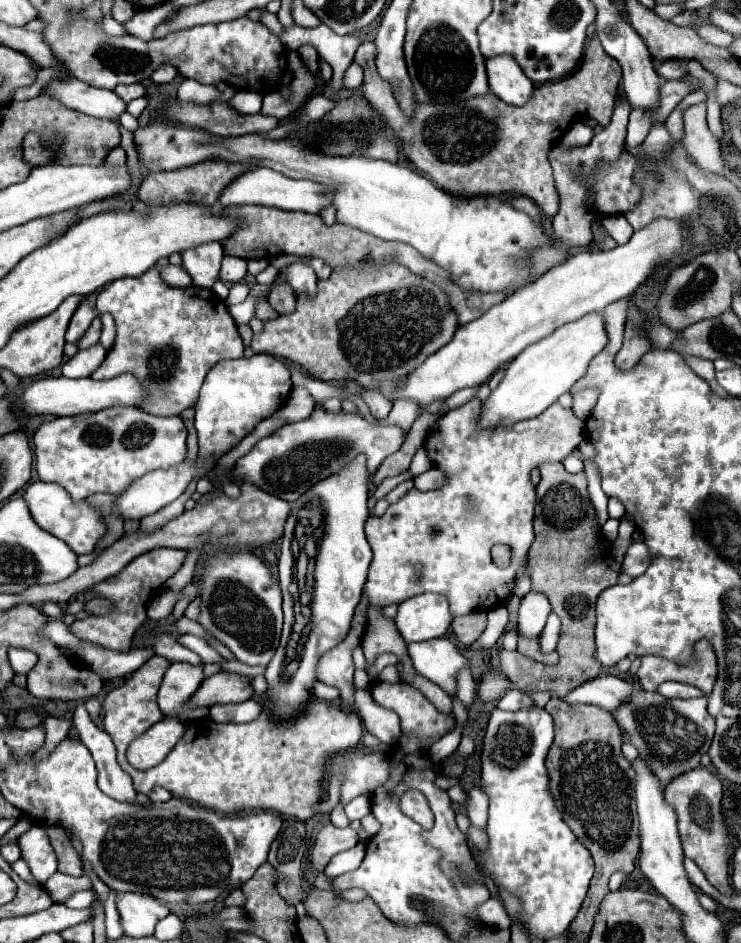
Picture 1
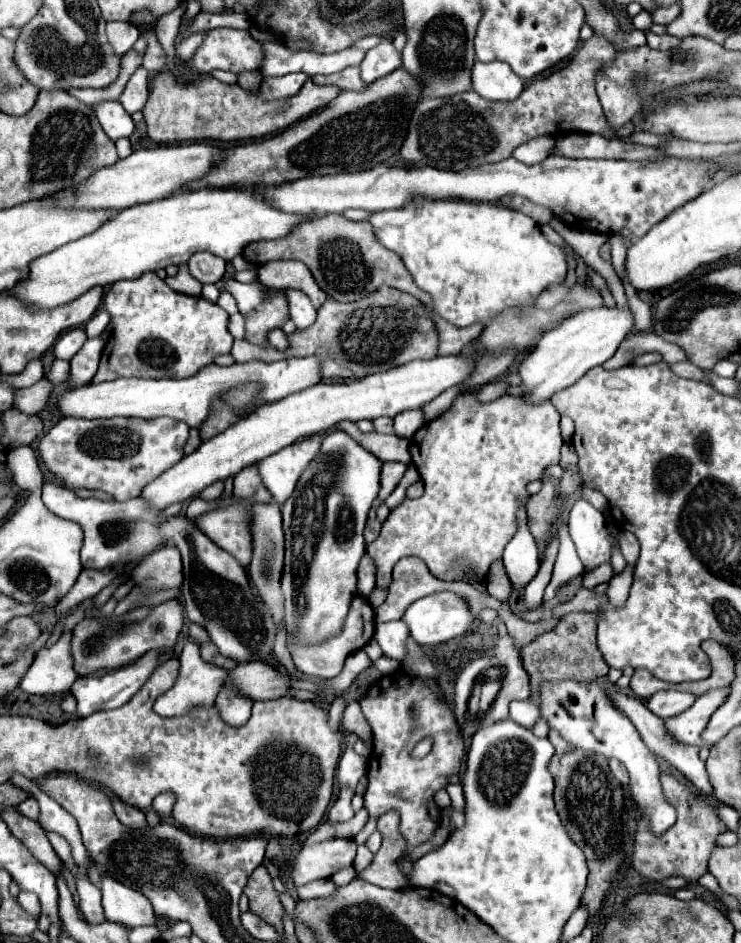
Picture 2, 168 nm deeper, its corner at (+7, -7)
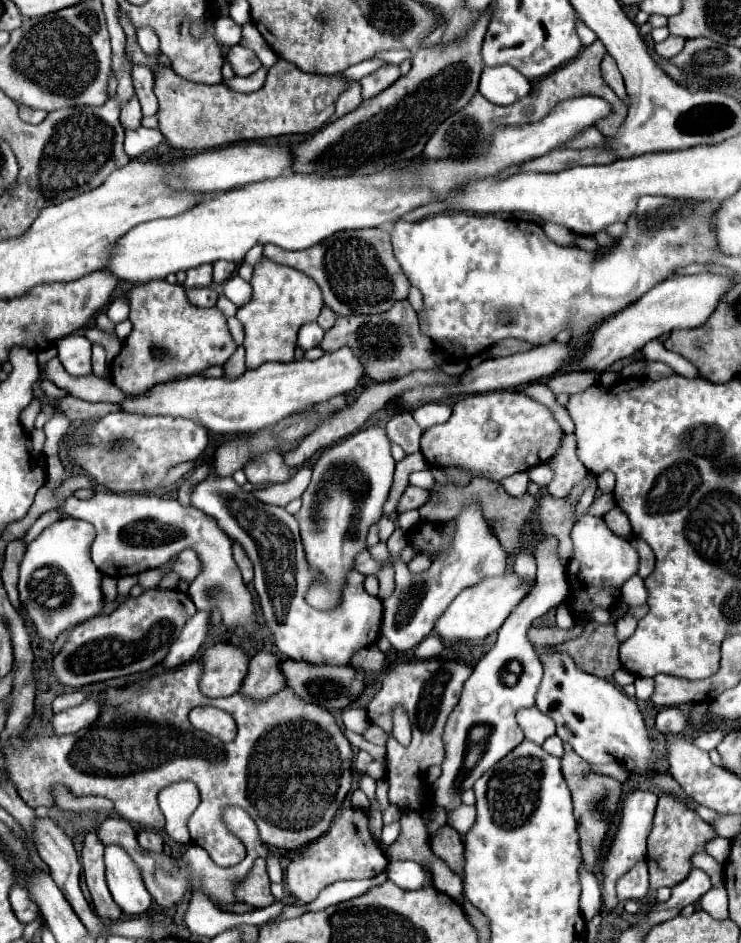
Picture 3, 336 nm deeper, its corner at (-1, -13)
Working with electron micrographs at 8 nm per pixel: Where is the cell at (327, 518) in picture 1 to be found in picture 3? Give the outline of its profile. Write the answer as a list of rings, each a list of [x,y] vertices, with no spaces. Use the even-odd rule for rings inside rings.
[[[370,425],[340,445],[326,449],[314,465],[312,481],[302,495],[298,523],[310,567],[326,575],[326,579],[314,583],[306,595],[306,601],[316,609],[332,609],[338,605],[340,587],[350,567],[354,567],[354,557],[366,549],[368,527],[382,517],[382,505],[392,487],[394,473],[390,445],[386,427]]]

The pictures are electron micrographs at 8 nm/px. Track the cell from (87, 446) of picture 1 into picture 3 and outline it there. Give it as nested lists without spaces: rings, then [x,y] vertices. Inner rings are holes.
[[[110,413],[98,419],[88,429],[88,443],[70,451],[72,459],[98,483],[116,491],[150,491],[156,489],[170,467],[194,461],[208,445],[208,431],[184,417],[172,415],[132,415],[132,413]]]

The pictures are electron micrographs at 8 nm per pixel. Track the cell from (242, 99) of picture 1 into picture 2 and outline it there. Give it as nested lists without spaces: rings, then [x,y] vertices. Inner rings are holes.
[[[288,73],[282,77],[264,77],[260,85],[260,97],[264,101],[286,99],[300,91],[302,83],[308,79],[306,73]]]

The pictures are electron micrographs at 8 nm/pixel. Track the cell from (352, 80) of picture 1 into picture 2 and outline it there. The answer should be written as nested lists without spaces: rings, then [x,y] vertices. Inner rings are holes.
[[[170,71],[156,75],[152,91],[144,107],[144,119],[148,125],[148,137],[156,143],[180,143],[180,141],[242,141],[256,139],[268,133],[280,131],[294,121],[310,115],[312,111],[326,107],[340,95],[340,87],[318,87],[310,79],[302,85],[298,95],[272,101],[258,99],[258,91],[244,91],[238,85],[226,85],[214,77],[206,77],[202,83],[182,83]]]

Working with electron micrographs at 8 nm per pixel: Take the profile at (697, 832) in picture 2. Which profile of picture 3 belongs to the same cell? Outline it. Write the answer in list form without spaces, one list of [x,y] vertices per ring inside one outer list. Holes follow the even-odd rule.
[[[660,795],[656,815],[654,815],[654,829],[648,837],[648,867],[650,867],[650,889],[658,891],[660,887],[674,887],[684,881],[692,869],[692,855],[704,851],[704,843],[716,837],[716,831],[698,817],[684,801],[672,795]]]

